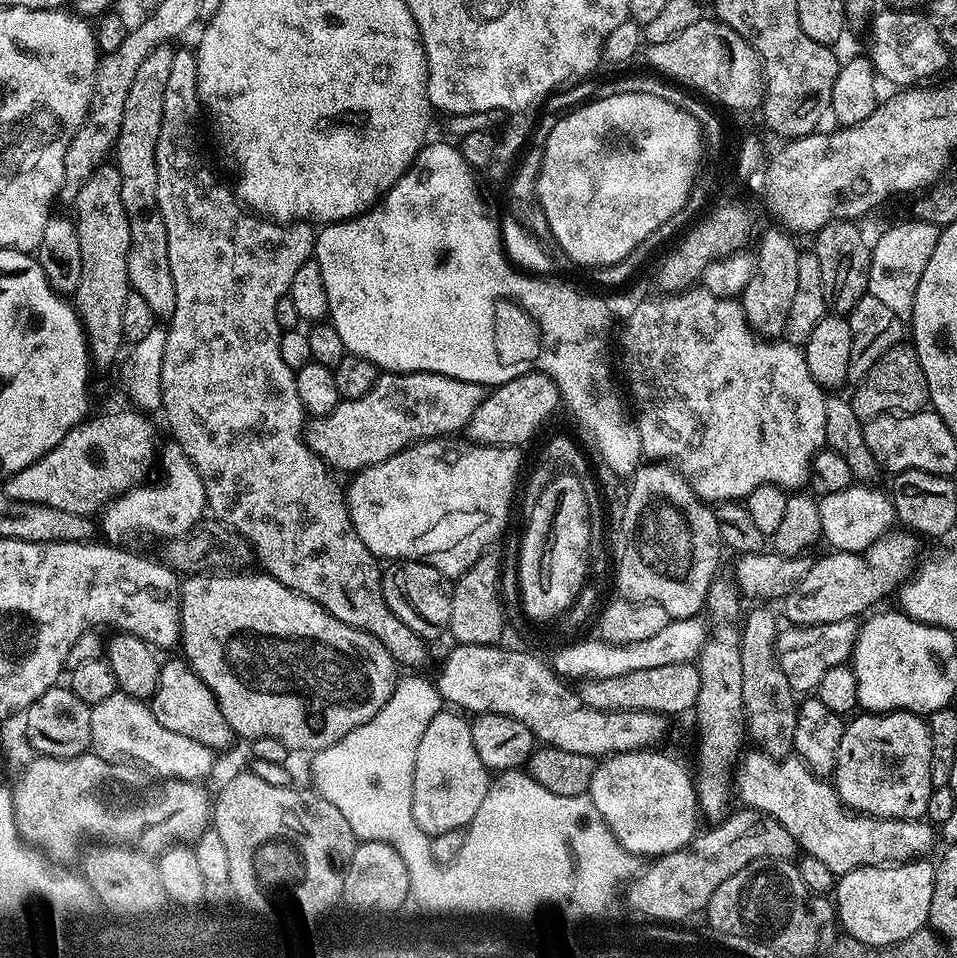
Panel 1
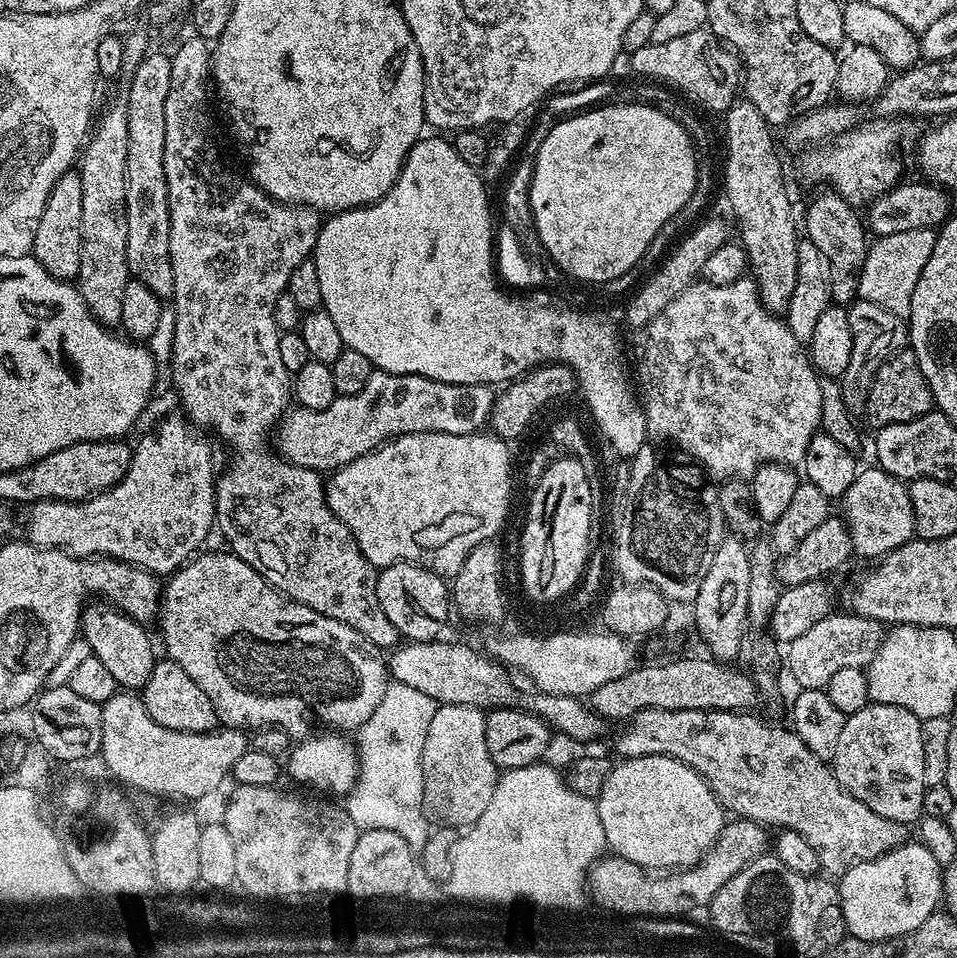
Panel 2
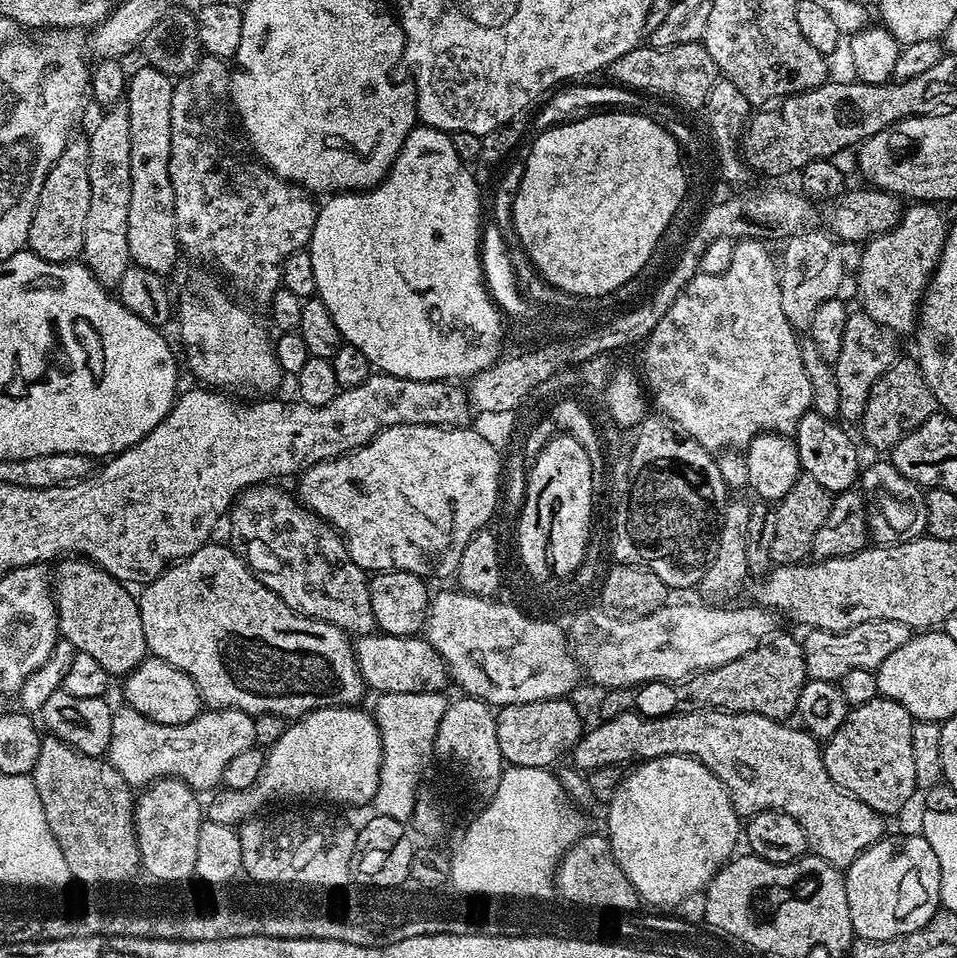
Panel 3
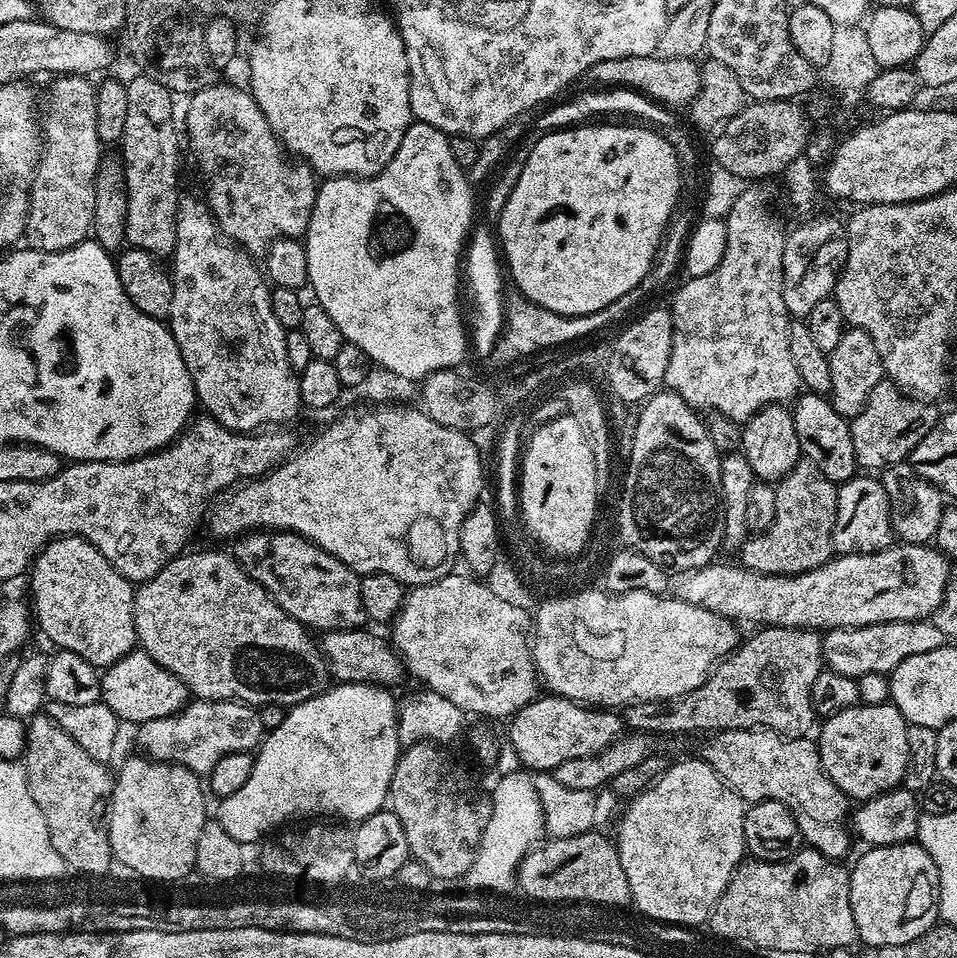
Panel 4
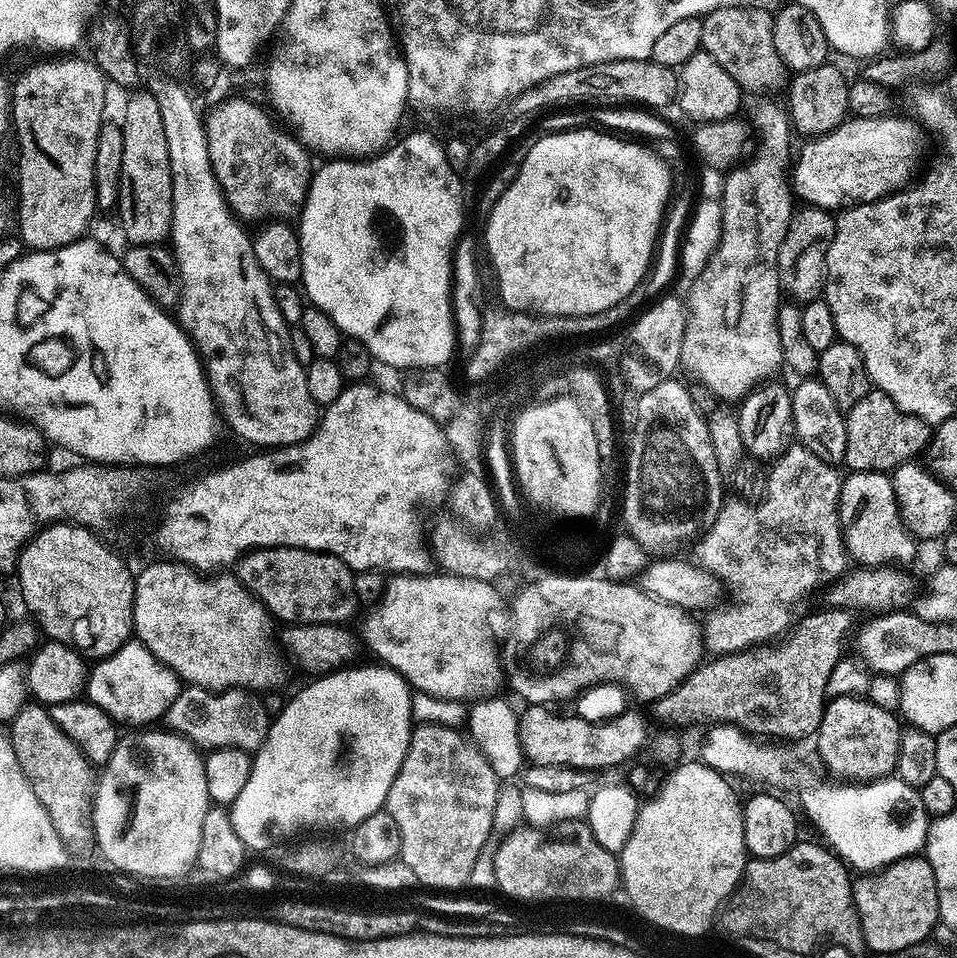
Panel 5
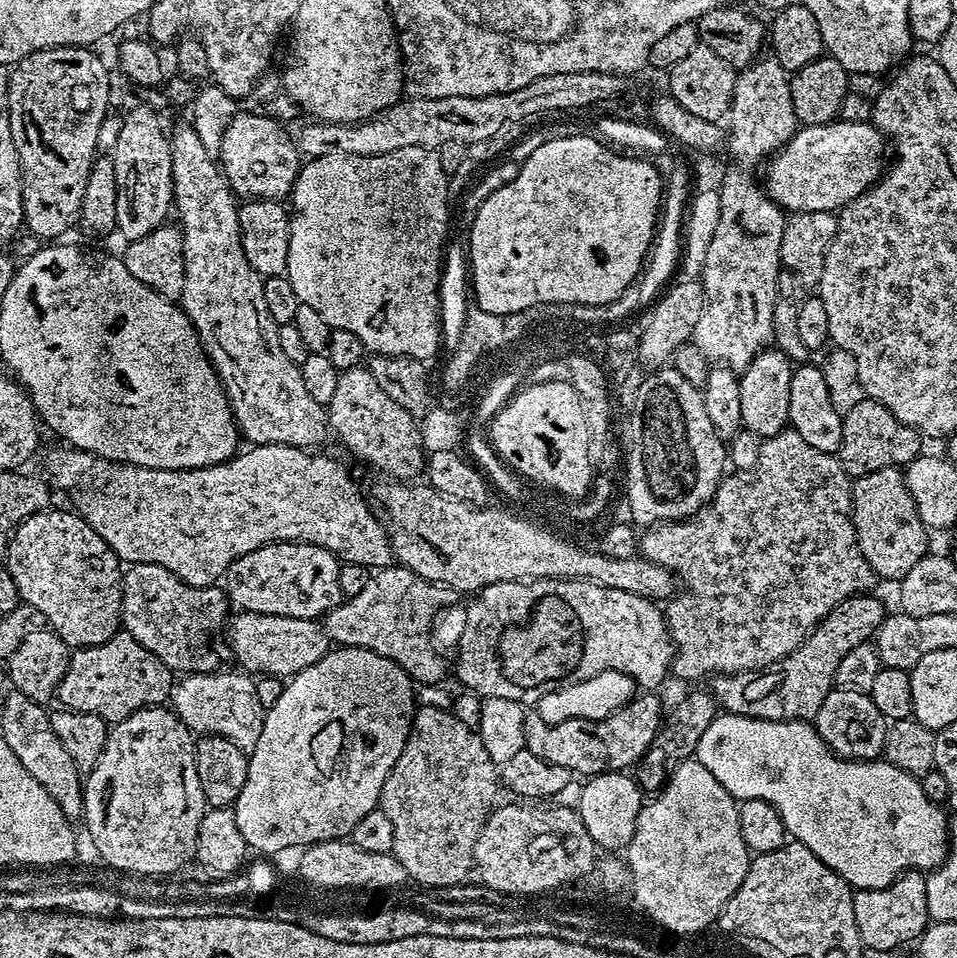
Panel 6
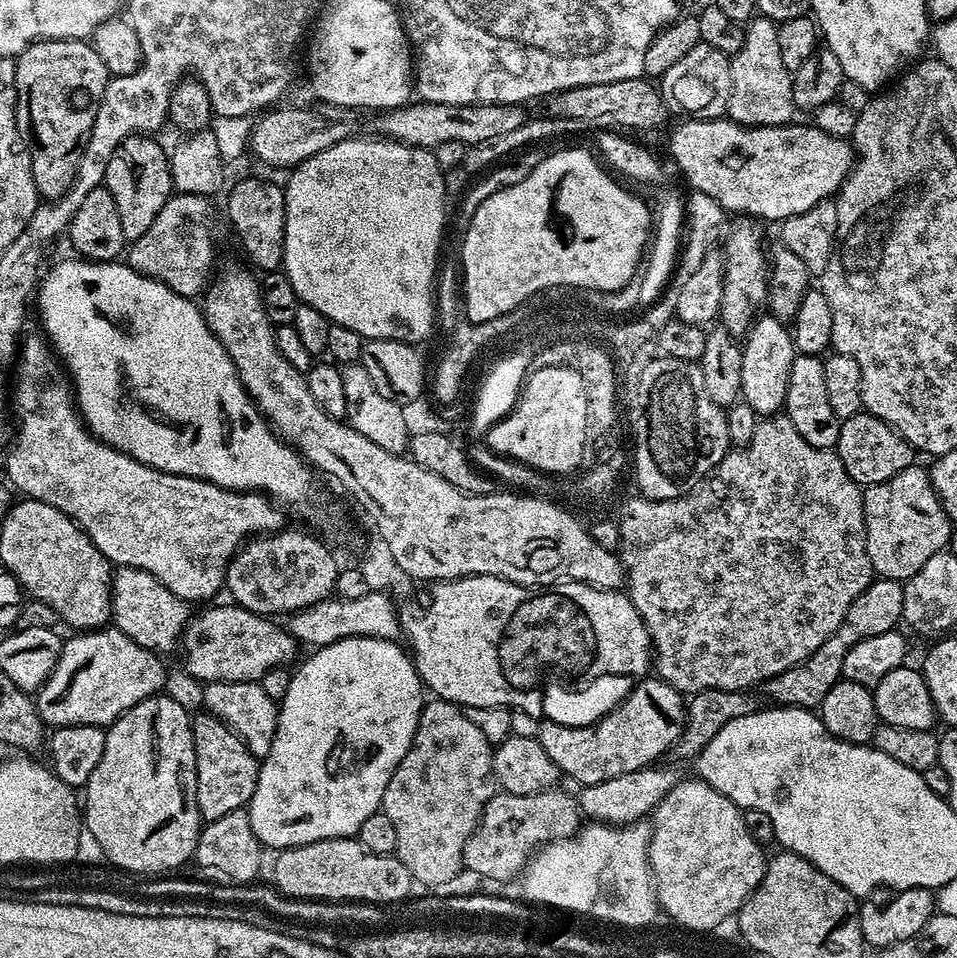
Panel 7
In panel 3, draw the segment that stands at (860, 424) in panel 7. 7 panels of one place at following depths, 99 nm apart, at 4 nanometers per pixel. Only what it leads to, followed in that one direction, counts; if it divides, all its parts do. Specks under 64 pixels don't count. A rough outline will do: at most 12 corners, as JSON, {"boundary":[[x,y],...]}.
{"boundary":[[897,359],[870,390],[862,421],[891,450],[938,405],[919,363]]}

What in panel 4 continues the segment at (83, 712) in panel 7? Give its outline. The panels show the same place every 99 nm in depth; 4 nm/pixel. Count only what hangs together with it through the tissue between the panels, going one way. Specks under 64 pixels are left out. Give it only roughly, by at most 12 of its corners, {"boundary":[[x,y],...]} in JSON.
{"boundary":[[143,650],[103,669],[100,698],[125,725],[189,703],[176,675]]}

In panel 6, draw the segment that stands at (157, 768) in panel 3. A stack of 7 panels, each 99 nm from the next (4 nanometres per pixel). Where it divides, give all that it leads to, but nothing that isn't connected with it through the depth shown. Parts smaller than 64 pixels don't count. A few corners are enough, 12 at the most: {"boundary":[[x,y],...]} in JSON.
{"boundary":[[243,671],[193,672],[170,707],[193,734],[251,753],[265,710]]}

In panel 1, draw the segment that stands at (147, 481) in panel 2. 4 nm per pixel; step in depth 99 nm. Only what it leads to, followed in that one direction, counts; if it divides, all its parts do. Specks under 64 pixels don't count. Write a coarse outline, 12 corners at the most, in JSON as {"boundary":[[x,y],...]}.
{"boundary":[[174,442],[164,481],[103,509],[102,528],[184,536],[206,512],[202,478]]}

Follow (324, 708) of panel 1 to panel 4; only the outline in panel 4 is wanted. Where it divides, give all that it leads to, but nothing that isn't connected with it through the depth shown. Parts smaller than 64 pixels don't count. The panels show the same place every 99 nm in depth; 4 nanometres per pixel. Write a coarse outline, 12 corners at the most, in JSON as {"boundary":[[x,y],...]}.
{"boundary":[[235,555],[135,589],[139,647],[201,700],[291,706],[328,662]]}

